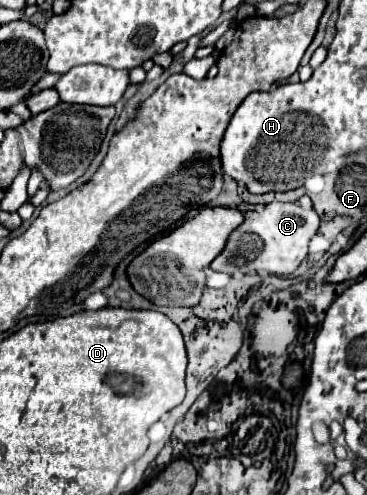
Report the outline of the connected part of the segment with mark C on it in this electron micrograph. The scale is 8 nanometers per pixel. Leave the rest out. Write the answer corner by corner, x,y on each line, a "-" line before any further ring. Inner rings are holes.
272,202
264,210
252,210
244,216
246,220
238,230
234,230
222,256
218,256
214,264
210,264
210,268
228,274
236,274
242,268
268,270
272,274
292,274
306,258
308,244
316,236
322,222
322,216
314,208
304,210
298,204
282,202

